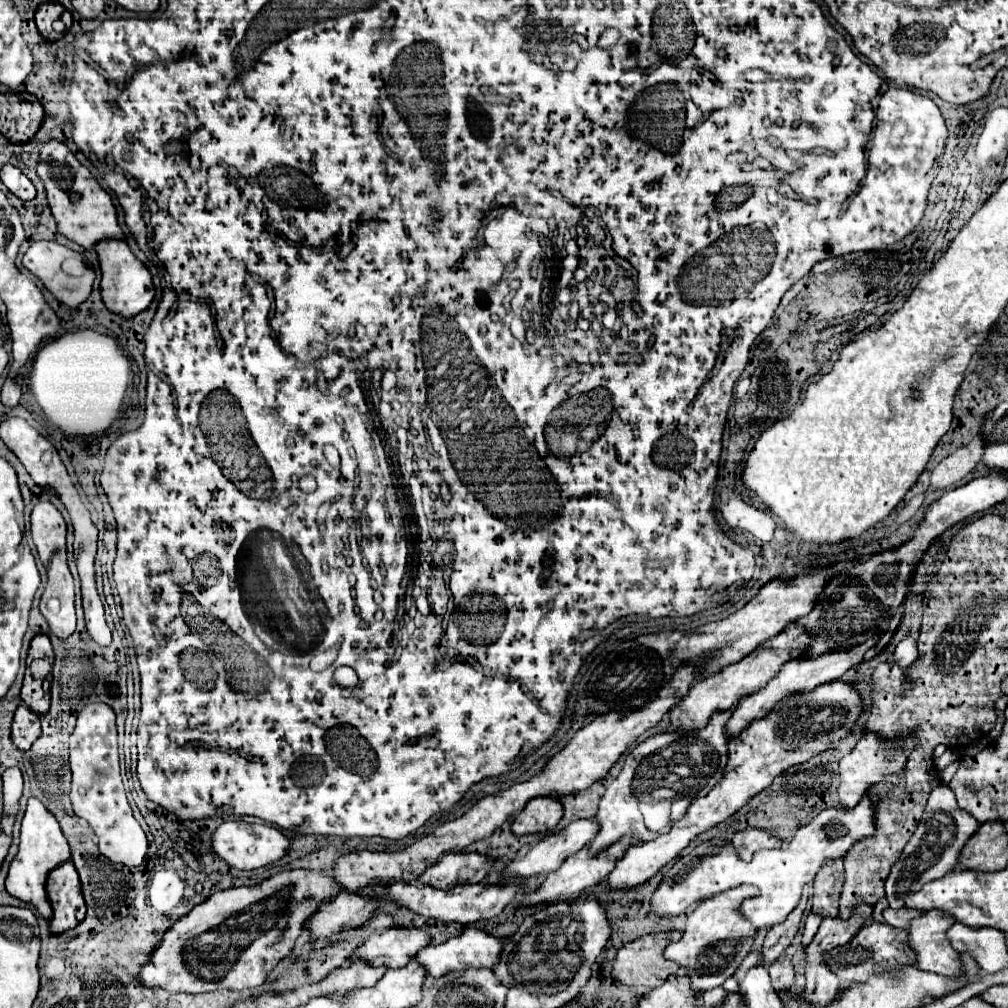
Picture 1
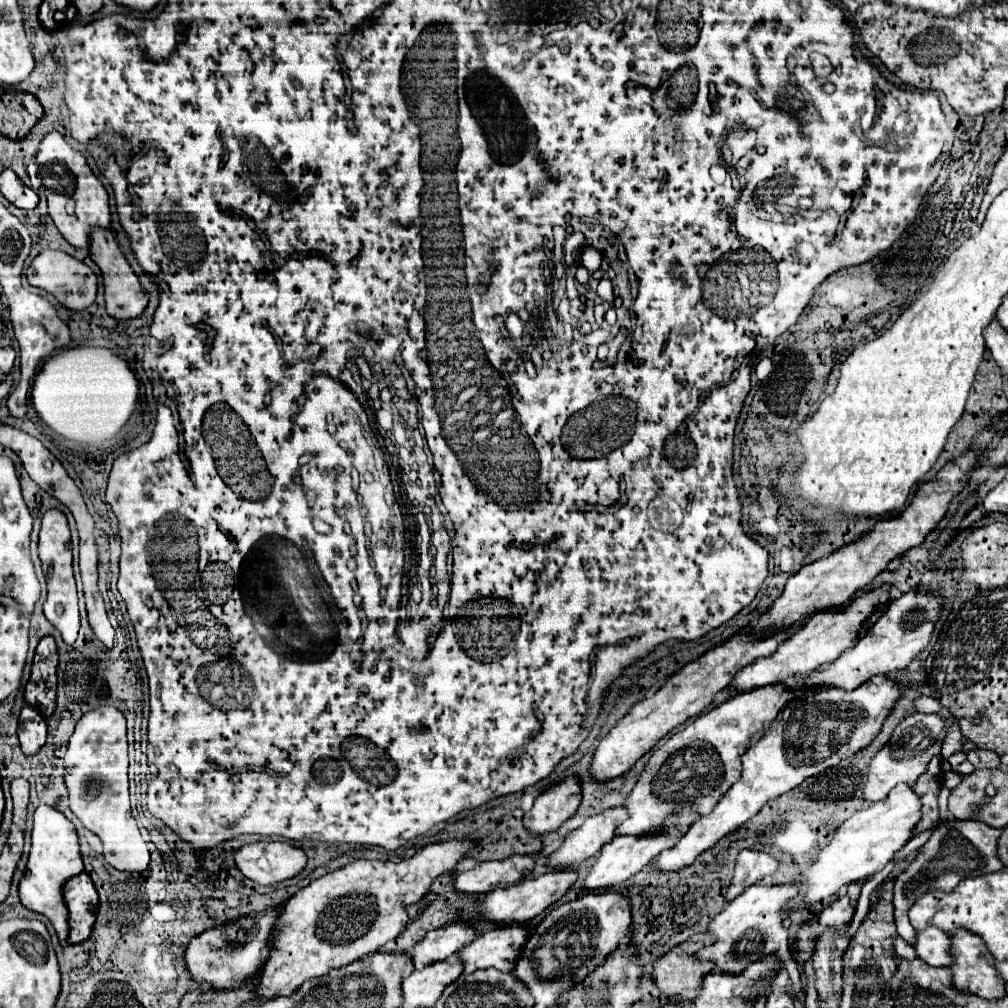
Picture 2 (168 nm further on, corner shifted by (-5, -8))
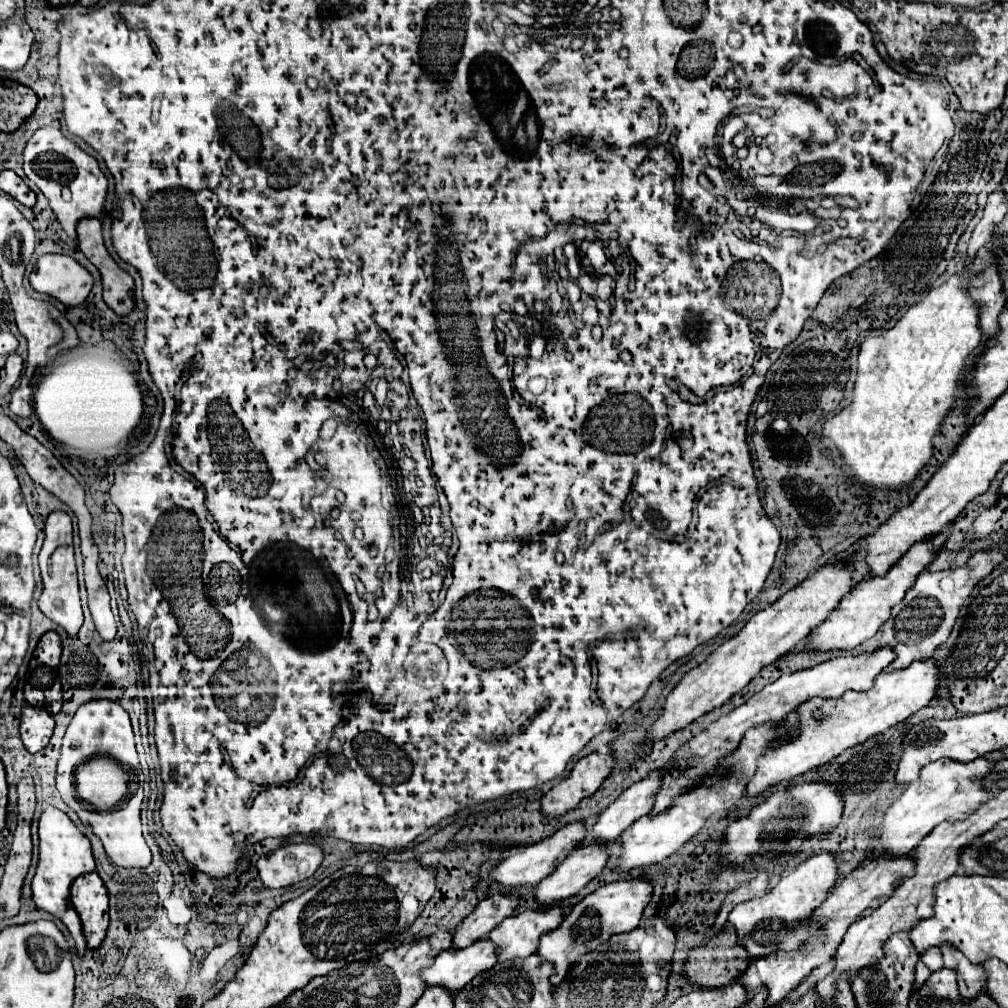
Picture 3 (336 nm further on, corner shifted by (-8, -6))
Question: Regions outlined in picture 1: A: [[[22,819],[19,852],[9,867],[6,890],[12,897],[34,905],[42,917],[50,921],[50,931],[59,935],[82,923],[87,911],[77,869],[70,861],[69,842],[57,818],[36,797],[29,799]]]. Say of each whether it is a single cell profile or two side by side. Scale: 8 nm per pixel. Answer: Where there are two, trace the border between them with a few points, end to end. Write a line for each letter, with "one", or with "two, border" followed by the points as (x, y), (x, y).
A: two, border (69, 861), (67, 860), (59, 864), (46, 879), (45, 890), (52, 909), (50, 920)

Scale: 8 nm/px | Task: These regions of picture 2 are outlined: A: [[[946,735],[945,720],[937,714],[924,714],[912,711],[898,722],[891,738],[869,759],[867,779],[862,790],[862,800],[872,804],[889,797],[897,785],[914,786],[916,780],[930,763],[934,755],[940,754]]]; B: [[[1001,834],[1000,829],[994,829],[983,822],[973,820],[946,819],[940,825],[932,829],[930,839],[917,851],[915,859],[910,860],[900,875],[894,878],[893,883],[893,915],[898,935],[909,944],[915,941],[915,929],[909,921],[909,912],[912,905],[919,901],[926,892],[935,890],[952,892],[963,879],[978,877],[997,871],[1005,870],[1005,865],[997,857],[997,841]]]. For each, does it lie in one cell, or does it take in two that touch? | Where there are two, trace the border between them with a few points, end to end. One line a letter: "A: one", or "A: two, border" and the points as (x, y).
A: one
B: one

